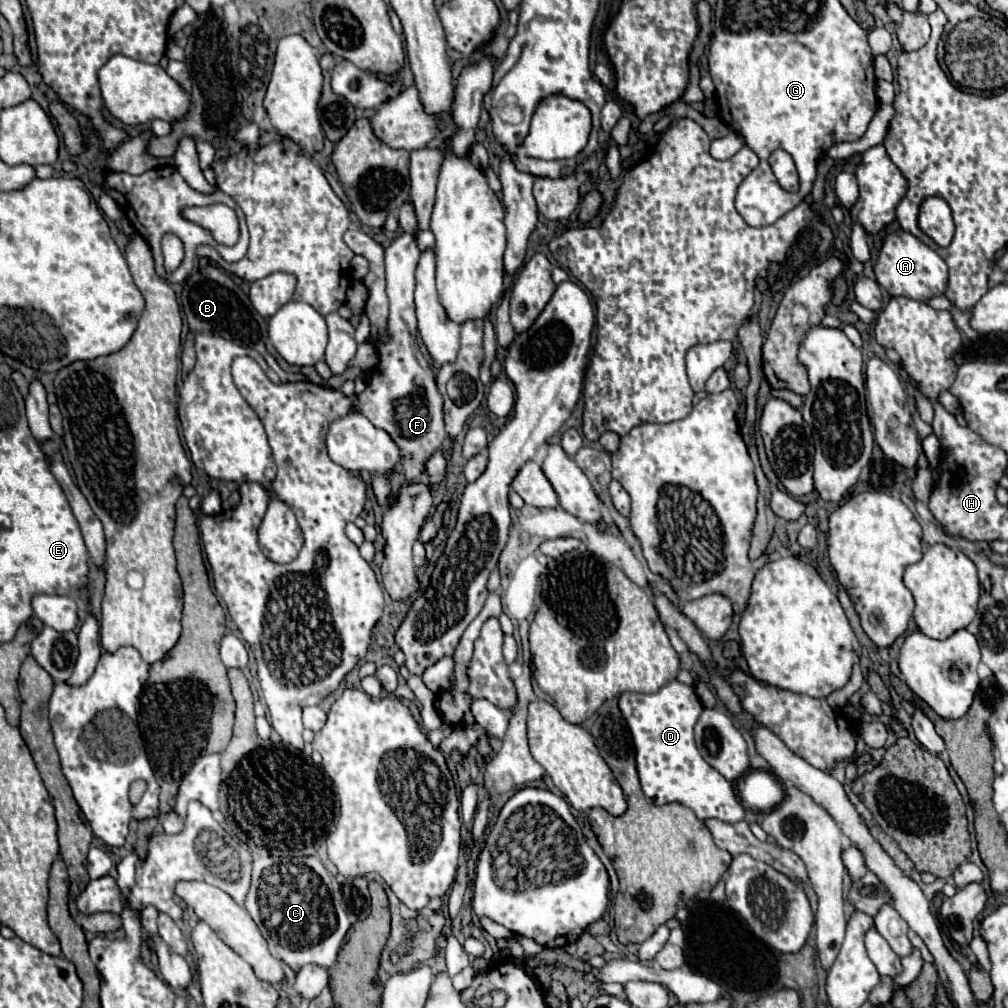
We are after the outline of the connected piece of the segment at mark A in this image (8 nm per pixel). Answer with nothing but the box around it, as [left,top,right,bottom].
[874,231,948,303]

